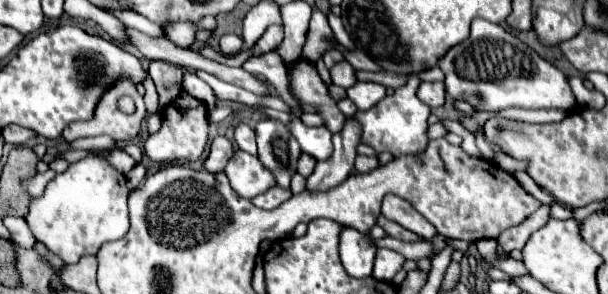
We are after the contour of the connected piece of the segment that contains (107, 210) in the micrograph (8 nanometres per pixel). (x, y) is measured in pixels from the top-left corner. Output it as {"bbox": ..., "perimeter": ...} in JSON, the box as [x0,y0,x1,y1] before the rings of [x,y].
{"bbox":[24,155,128,263],"perimeter":[[[90,155],[90,157],[84,157],[76,163],[72,163],[64,173],[56,175],[46,185],[46,189],[40,197],[32,197],[28,215],[24,219],[38,243],[42,243],[50,253],[54,253],[64,263],[76,263],[84,255],[96,255],[98,249],[102,247],[102,243],[124,237],[124,233],[128,231],[126,197],[128,197],[126,177],[122,173],[118,173],[116,169],[112,169],[104,159]]]}

